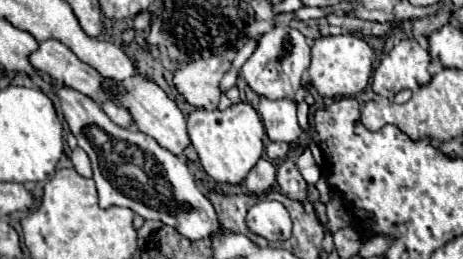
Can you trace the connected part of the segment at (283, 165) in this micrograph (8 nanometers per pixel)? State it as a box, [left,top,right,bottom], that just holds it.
[277,145,307,203]

